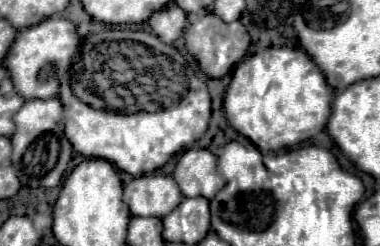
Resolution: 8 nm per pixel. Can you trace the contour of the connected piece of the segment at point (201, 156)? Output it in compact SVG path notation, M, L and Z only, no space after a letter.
M205 148L187 150L177 162L173 178L185 196L203 196L209 200L227 184L217 172L217 156Z

